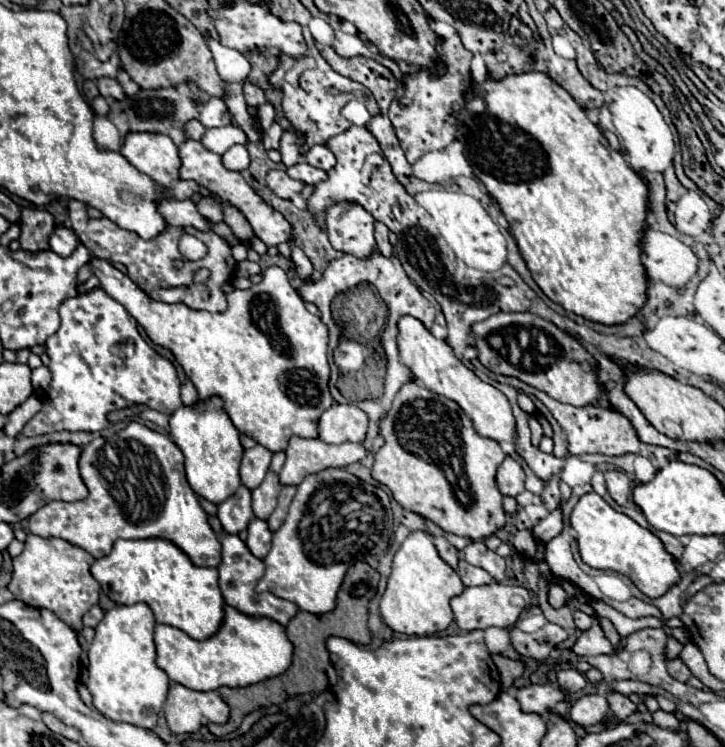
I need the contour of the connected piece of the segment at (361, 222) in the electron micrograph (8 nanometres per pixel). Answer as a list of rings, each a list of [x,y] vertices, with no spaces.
[[[339,201],[325,209],[325,229],[333,249],[357,255],[361,259],[369,255],[369,251],[377,249],[373,223],[373,215],[359,203]]]

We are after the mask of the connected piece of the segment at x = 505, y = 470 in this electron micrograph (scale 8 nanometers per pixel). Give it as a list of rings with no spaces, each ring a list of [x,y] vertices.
[[[507,457],[497,469],[497,487],[499,487],[499,491],[503,495],[517,497],[521,491],[525,491],[523,481],[525,481],[525,473],[523,473],[521,465],[515,459]]]

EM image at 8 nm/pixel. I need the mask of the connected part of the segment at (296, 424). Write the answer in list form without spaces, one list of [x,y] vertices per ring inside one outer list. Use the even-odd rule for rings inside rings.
[[[91,257],[89,269],[99,279],[101,287],[137,319],[153,343],[173,351],[185,375],[193,379],[201,399],[209,395],[223,397],[225,411],[229,413],[239,433],[245,433],[269,451],[283,451],[293,435],[303,439],[315,439],[319,435],[319,417],[333,405],[333,397],[329,393],[331,369],[327,359],[329,331],[317,315],[305,309],[301,297],[291,287],[283,269],[269,267],[263,271],[261,283],[249,289],[233,289],[227,293],[227,309],[221,313],[191,309],[185,303],[153,301],[125,273],[115,269],[105,259]]]

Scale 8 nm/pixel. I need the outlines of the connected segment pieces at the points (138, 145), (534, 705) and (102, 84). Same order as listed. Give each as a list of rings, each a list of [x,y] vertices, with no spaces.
[[[133,133],[127,135],[121,155],[141,173],[149,175],[159,187],[179,181],[179,151],[167,135]]]
[[[527,685],[517,689],[517,701],[521,703],[521,709],[525,713],[537,713],[543,715],[555,707],[555,703],[563,701],[565,695],[559,687],[555,685]]]
[[[99,77],[99,79],[97,79],[97,87],[99,87],[99,93],[101,93],[103,97],[113,97],[113,99],[123,99],[123,97],[125,97],[123,87],[117,83],[117,79]]]

